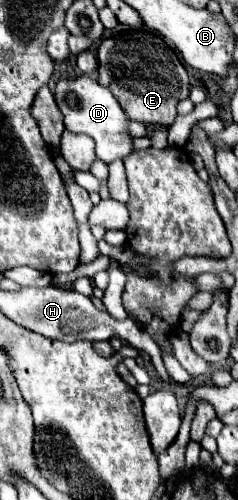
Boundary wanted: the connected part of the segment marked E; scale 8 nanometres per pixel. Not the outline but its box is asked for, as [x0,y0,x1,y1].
[96,30,190,128]

